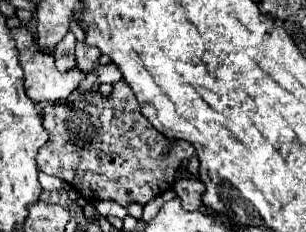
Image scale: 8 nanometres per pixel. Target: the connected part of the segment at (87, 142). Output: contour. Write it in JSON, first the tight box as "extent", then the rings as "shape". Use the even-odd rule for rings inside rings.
{"extent":[36,80,194,206],"shape":[[[124,80],[114,84],[112,96],[96,92],[90,94],[90,100],[78,96],[66,104],[46,104],[42,110],[42,124],[50,134],[50,144],[36,156],[38,168],[44,174],[68,182],[90,202],[114,200],[122,206],[132,202],[148,204],[154,196],[160,196],[174,186],[182,160],[188,160],[194,154],[194,148],[188,142],[178,140],[166,150],[166,138],[148,124],[148,118],[142,114],[138,120],[132,118],[136,110],[138,102]]]}

